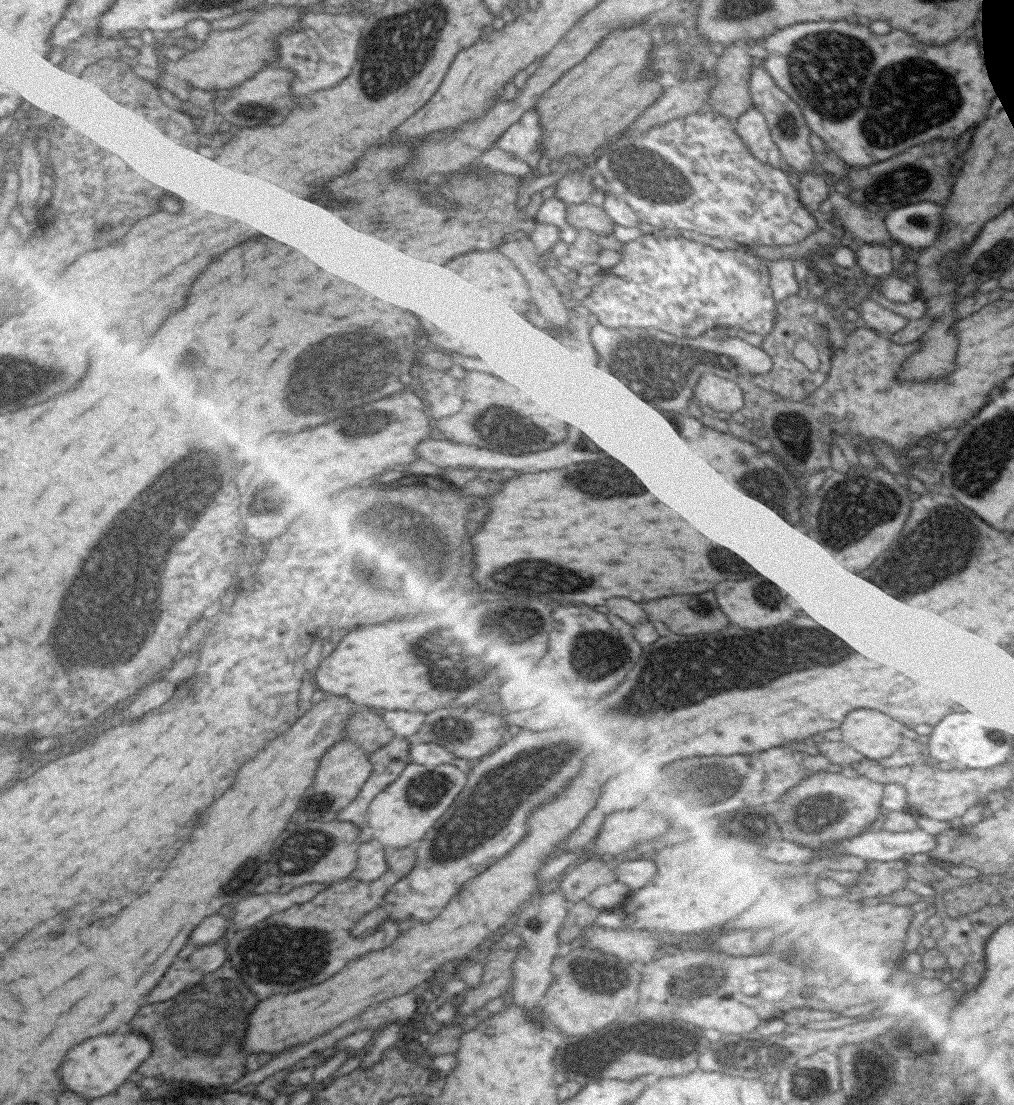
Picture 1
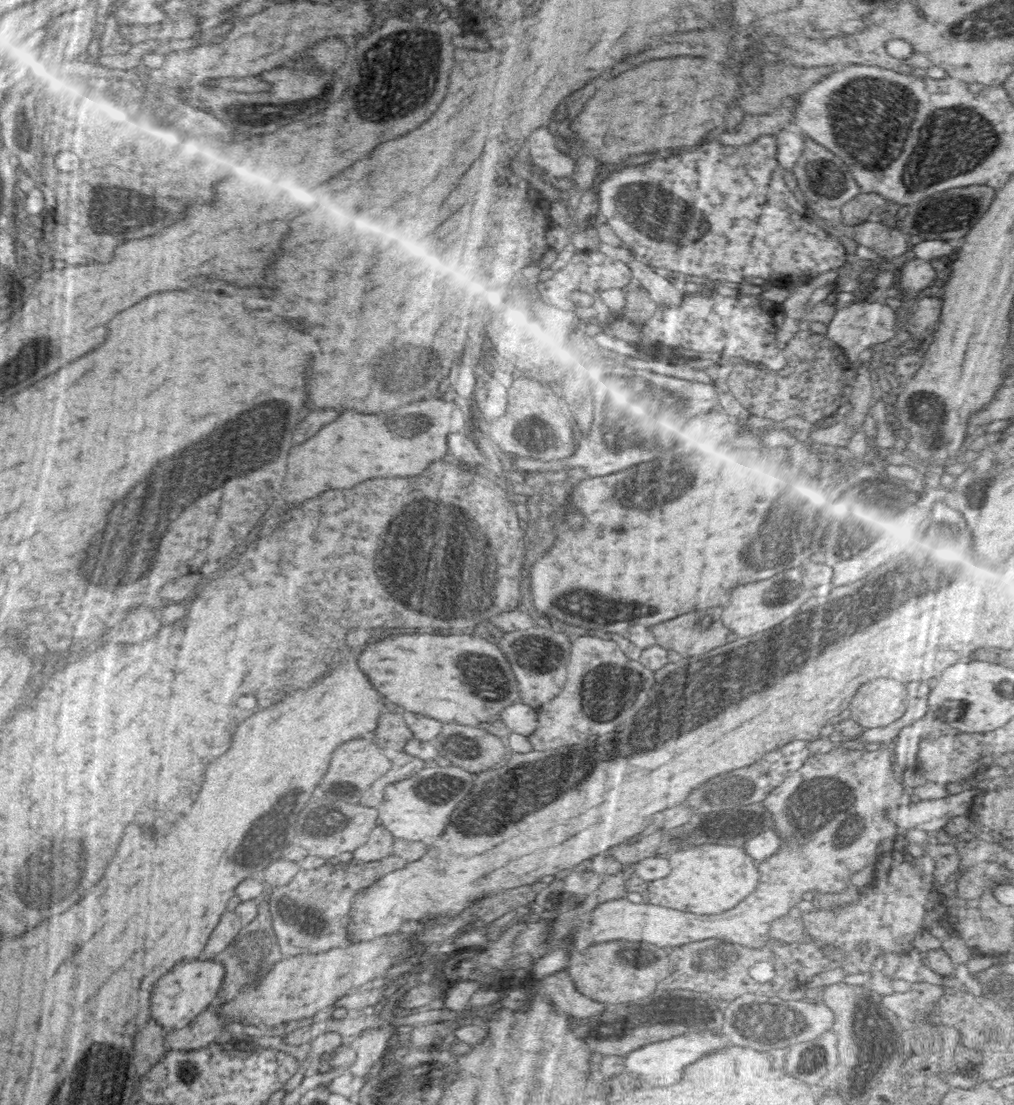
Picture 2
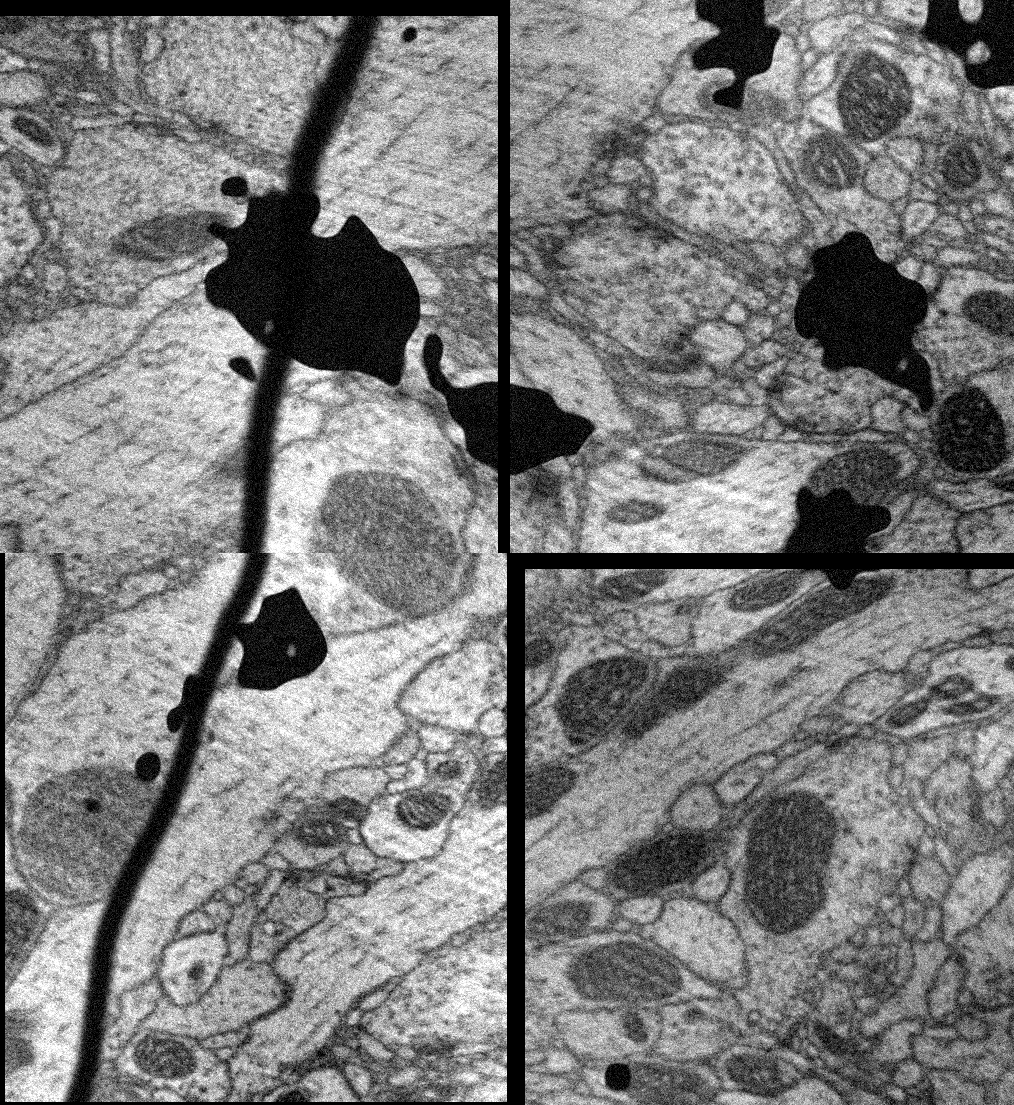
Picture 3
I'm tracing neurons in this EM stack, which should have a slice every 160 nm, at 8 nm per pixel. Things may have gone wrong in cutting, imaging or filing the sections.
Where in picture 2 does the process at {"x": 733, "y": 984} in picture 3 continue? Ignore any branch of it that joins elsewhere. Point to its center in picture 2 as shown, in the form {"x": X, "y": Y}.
{"x": 707, "y": 880}

